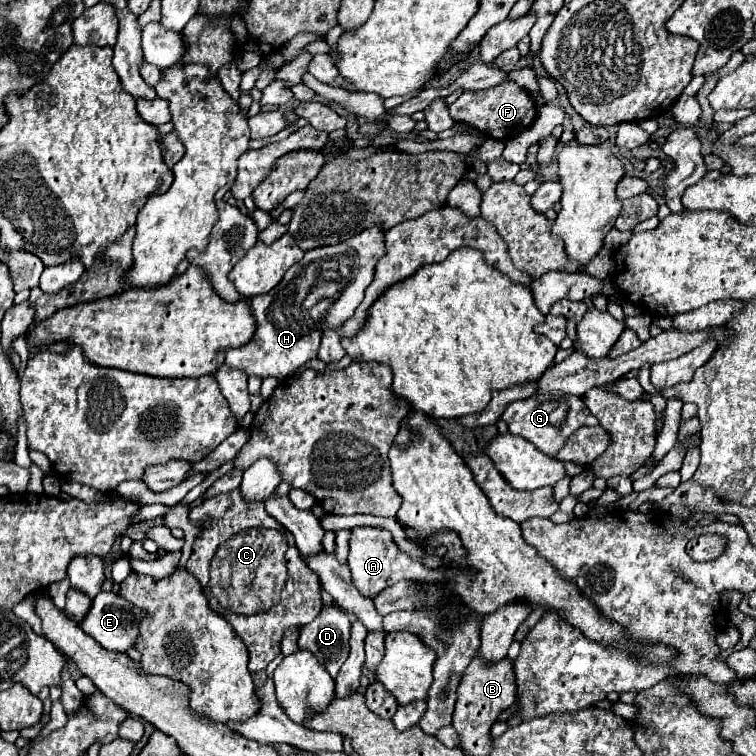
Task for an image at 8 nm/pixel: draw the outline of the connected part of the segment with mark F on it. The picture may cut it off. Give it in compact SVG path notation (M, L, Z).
M512 80L500 82L498 86L492 86L486 90L464 92L448 108L448 112L458 124L470 124L472 128L486 132L486 136L496 138L496 140L510 140L510 138L518 136L522 130L526 130L536 120L536 114L538 114L534 98Z

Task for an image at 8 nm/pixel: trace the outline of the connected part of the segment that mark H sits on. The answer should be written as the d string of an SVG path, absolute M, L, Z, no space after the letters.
M378 224L338 244L304 252L304 258L290 266L274 290L250 298L250 310L256 318L256 332L248 344L226 352L226 364L232 368L242 368L248 376L274 376L282 380L304 362L316 358L322 332L342 326L342 322L354 314L364 298L366 286L374 280L376 262L384 254L384 228Z

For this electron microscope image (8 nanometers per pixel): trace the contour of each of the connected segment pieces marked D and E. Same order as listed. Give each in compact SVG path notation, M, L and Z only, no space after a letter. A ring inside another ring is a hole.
M336 604L322 606L322 612L306 626L300 628L298 648L310 650L326 672L336 678L340 666L348 656L350 620Z
M100 592L90 608L92 610L88 610L80 622L80 628L88 636L106 650L126 652L128 648L134 648L138 624L144 618L144 612L138 612L138 608L114 592Z

